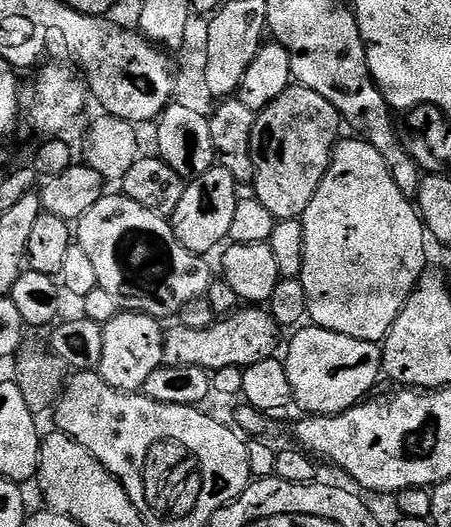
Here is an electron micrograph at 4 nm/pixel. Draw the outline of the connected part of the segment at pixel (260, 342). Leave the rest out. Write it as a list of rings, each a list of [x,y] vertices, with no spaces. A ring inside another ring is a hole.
[[[246,305],[225,317],[219,318],[208,329],[188,329],[181,325],[174,325],[166,331],[166,340],[162,346],[162,361],[165,366],[174,365],[195,366],[196,369],[204,369],[211,373],[225,367],[247,367],[256,365],[256,361],[264,361],[275,354],[278,347],[278,334],[280,328],[278,322],[270,316],[269,310],[258,305]]]

